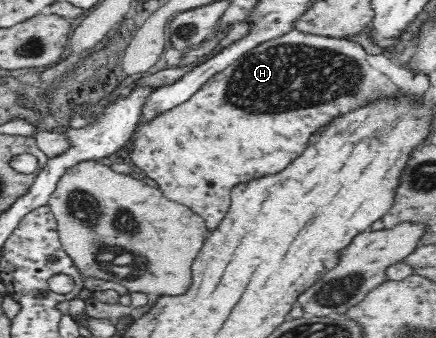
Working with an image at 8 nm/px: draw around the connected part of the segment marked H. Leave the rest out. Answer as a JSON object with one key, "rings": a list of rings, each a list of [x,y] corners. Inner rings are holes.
{"rings":[[[293,29],[240,56],[231,66],[212,76],[189,100],[165,110],[149,123],[139,122],[131,140],[134,144],[128,163],[152,178],[165,197],[202,216],[211,231],[226,215],[230,194],[237,184],[281,172],[291,160],[303,154],[309,136],[327,122],[377,96],[399,94],[399,88],[385,76],[369,65],[367,53],[359,44]]]}

